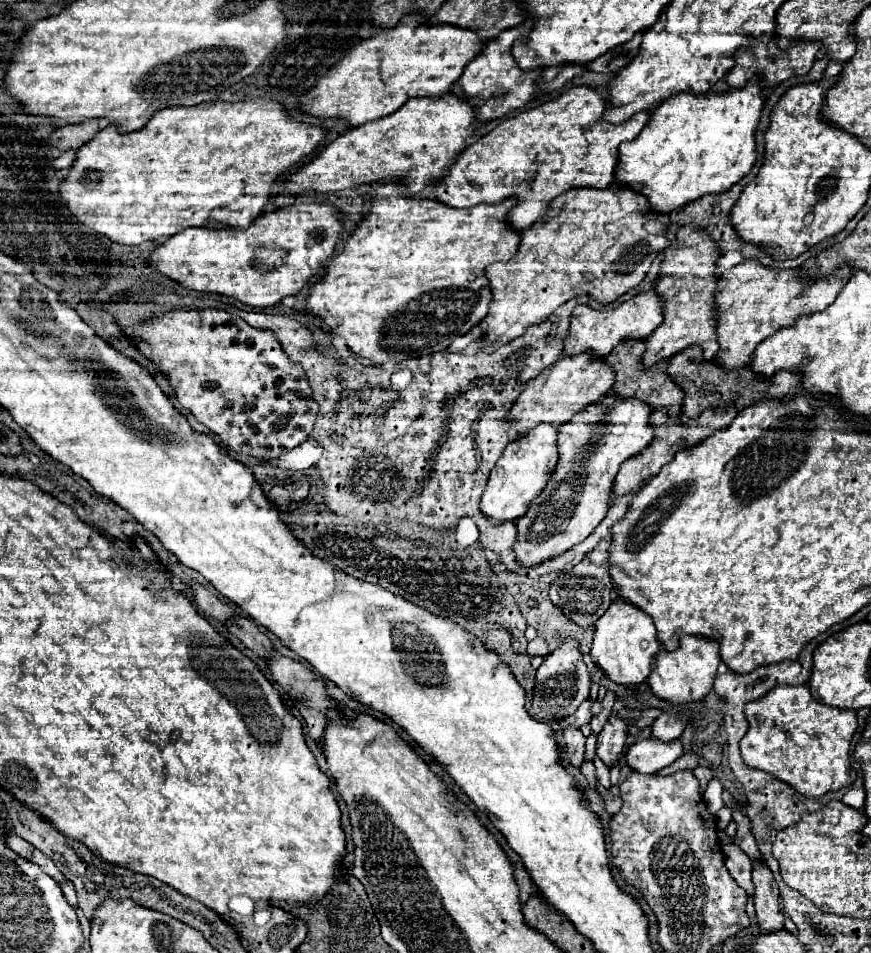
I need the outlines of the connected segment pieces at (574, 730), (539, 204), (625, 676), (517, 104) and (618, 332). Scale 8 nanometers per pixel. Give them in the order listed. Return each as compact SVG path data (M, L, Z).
M567 726L563 730L565 738L565 756L573 766L581 766L583 754L585 754L585 736L577 726Z
M573 86L543 106L503 120L497 128L463 150L441 180L435 198L453 208L471 208L481 202L491 204L517 196L517 208L513 208L507 218L513 228L525 230L545 216L549 204L565 190L577 186L609 188L619 164L619 144L635 140L647 120L651 120L651 112L637 112L637 116L631 116L627 122L609 124L603 118L605 110L607 90Z
M615 598L613 604L605 610L601 620L595 624L595 638L591 646L593 662L617 684L625 684L629 688L637 688L643 684L651 672L653 656L661 650L657 640L657 632L651 616L645 616L641 608L633 608L633 604Z
M489 44L471 64L465 66L463 76L457 80L451 92L459 96L467 94L469 102L477 106L477 118L481 122L487 122L493 118L501 118L515 108L523 108L539 90L539 78L541 78L541 68L521 70L511 52L501 52L499 46L495 48L495 44Z
M655 288L635 294L633 298L619 304L617 308L611 308L605 314L595 314L595 308L581 304L573 310L571 328L569 328L569 336L565 338L563 354L573 356L573 354L581 354L581 352L591 352L597 358L605 358L621 340L647 338L661 322L663 322L663 300Z

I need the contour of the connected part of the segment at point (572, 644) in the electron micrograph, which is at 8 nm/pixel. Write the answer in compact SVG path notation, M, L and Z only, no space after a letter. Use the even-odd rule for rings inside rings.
M565 640L561 642L561 646L557 650L553 650L543 664L537 670L535 676L535 696L533 696L533 714L543 720L563 720L565 716L573 714L577 710L577 706L589 696L589 670L587 664L583 662L581 650L577 648L577 640Z

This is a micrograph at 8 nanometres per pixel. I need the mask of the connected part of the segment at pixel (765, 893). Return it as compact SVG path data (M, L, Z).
M753 860L755 910L761 932L775 932L783 928L783 912L779 910L779 886L763 860Z

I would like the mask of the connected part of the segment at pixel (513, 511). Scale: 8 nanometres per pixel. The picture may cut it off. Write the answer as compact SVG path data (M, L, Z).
M539 424L525 436L525 440L513 440L505 446L501 458L491 470L487 488L481 498L481 512L489 516L495 524L521 518L533 498L545 488L549 474L557 466L557 428L553 424Z

